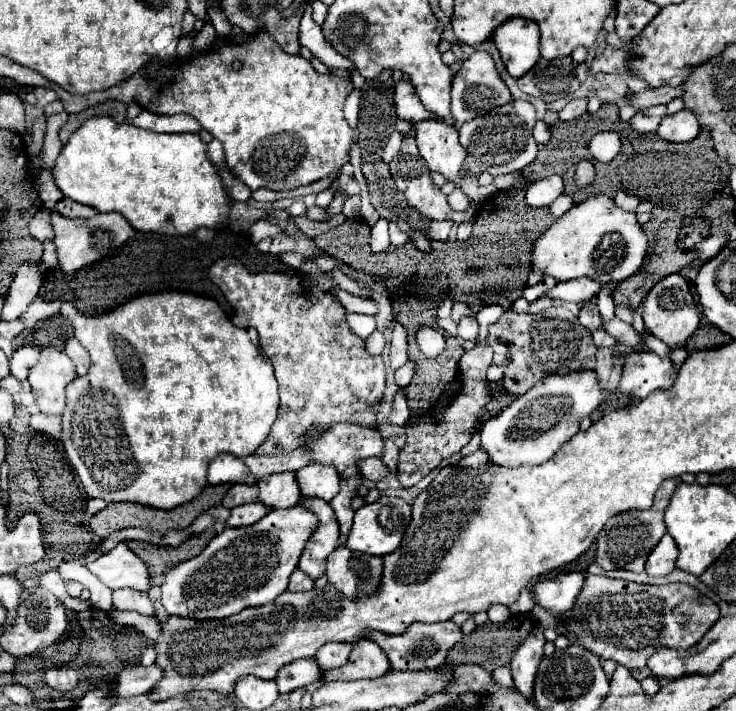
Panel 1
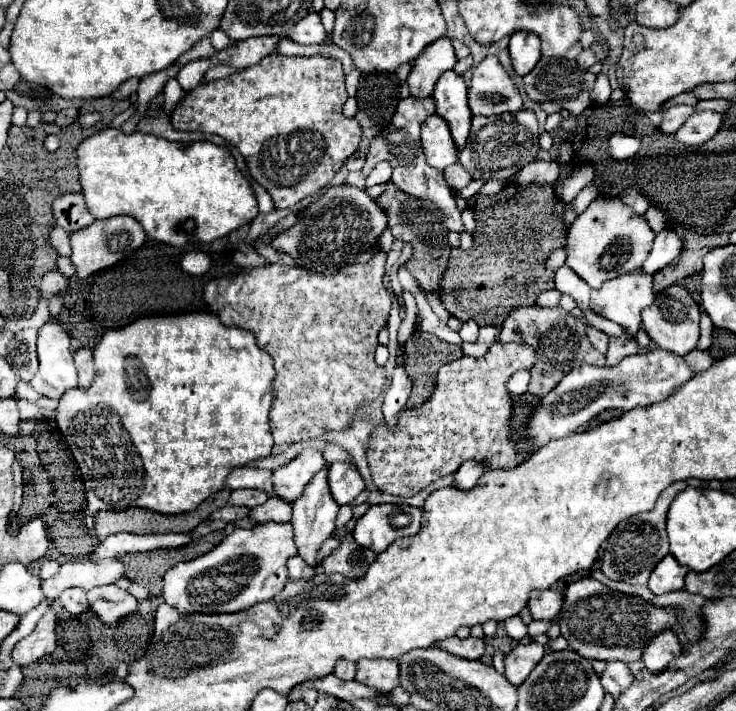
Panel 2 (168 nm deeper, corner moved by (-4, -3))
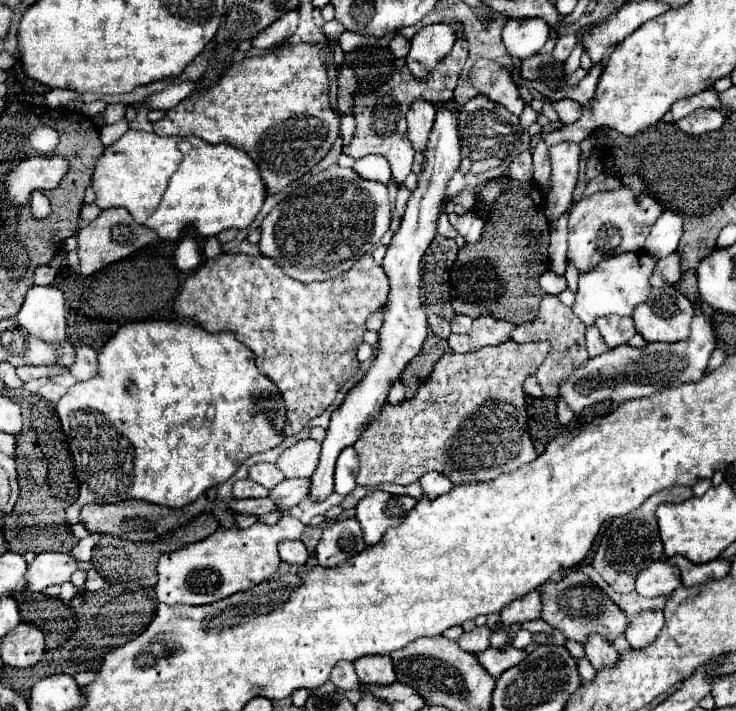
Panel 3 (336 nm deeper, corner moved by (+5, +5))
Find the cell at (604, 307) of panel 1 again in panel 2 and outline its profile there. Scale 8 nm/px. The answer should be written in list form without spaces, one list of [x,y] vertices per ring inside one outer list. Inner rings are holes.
[[[665,228],[663,232],[657,234],[655,238],[655,244],[653,244],[653,250],[649,254],[649,260],[641,266],[641,270],[647,274],[653,274],[653,272],[659,272],[661,268],[665,268],[671,260],[675,260],[679,254],[681,254],[681,240],[679,236],[671,230],[671,228]]]

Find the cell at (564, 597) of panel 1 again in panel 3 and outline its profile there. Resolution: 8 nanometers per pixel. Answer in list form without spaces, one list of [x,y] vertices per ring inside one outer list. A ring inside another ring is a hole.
[[[534,590],[534,592],[528,592],[522,600],[514,600],[510,608],[504,608],[500,612],[500,622],[506,626],[512,626],[512,624],[522,624],[526,620],[538,620],[540,610],[542,610],[542,598],[540,598],[540,592]]]

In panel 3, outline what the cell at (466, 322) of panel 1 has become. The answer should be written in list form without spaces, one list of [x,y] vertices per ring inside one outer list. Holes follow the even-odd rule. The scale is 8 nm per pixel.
[[[458,314],[458,316],[450,322],[454,334],[466,334],[466,332],[470,330],[470,324],[472,324],[472,318],[470,318],[470,316],[462,316],[462,314]]]

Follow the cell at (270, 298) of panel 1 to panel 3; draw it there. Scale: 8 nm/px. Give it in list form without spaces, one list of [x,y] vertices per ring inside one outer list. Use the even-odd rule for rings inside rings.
[[[220,254],[206,260],[184,280],[172,310],[176,312],[176,320],[192,320],[206,332],[234,332],[238,342],[256,352],[258,368],[280,388],[288,408],[288,424],[284,434],[292,436],[298,434],[312,418],[320,416],[332,404],[344,382],[356,376],[360,366],[356,360],[356,350],[362,344],[366,320],[386,302],[386,288],[386,274],[370,254],[362,256],[350,272],[344,272],[334,280],[312,284],[292,280],[266,256]]]

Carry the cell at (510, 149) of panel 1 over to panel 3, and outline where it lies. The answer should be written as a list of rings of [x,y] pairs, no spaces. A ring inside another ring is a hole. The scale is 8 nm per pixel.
[[[476,96],[462,106],[458,132],[460,132],[462,148],[466,150],[470,160],[486,160],[486,158],[492,158],[492,156],[508,158],[518,148],[520,138],[522,138],[518,116],[510,114],[504,106],[494,104],[486,96]]]

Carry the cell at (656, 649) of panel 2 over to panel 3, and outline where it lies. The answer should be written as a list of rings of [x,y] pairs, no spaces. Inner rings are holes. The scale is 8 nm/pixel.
[[[642,610],[636,614],[626,630],[626,638],[632,648],[644,648],[654,642],[664,626],[664,614],[660,610]]]

